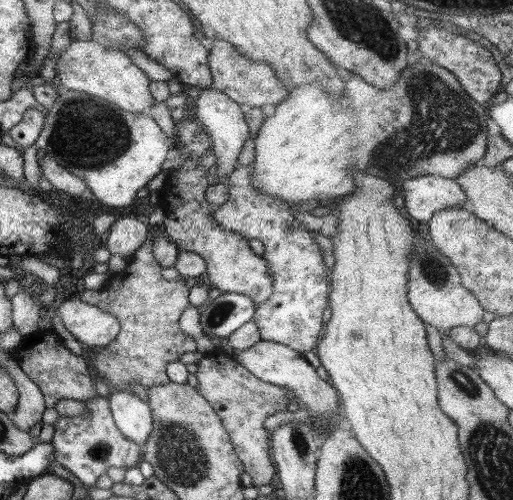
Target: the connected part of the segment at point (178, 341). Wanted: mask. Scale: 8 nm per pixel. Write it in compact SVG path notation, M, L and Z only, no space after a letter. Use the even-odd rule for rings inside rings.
M152 236L132 254L131 264L125 268L125 278L119 278L119 284L107 286L105 290L86 290L79 296L85 304L96 306L99 310L114 316L120 329L111 342L101 347L95 354L95 372L104 381L107 380L113 390L132 392L131 382L137 382L145 389L170 382L166 375L166 364L179 360L185 352L195 352L195 341L183 334L177 325L177 319L189 305L187 296L189 286L183 280L169 281L159 274L161 266L152 255Z

